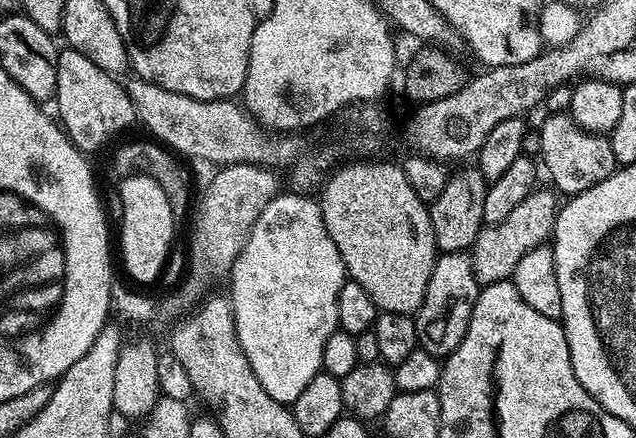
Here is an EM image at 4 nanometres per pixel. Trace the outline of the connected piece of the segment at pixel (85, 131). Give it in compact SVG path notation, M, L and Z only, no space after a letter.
M71 48L61 49L58 56L55 106L55 113L60 125L64 127L64 133L85 156L92 156L95 150L102 149L115 134L122 133L131 122L137 121L136 109L123 85L113 75L98 68L94 60L86 60L82 52Z

